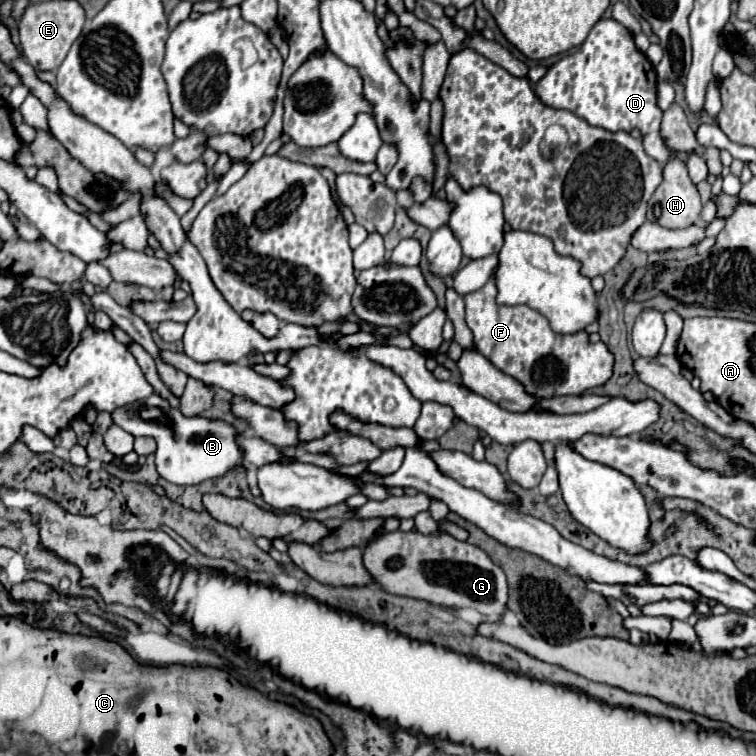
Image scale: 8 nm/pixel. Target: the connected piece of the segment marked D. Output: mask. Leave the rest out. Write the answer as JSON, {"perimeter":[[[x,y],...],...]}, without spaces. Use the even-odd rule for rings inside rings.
{"perimeter":[[[601,19],[589,33],[589,37],[585,39],[585,43],[575,51],[565,55],[563,59],[559,59],[557,63],[553,63],[549,67],[549,71],[545,73],[545,77],[541,77],[535,87],[533,87],[535,95],[549,107],[555,109],[567,109],[573,111],[575,115],[583,117],[589,125],[595,127],[603,127],[607,131],[633,131],[639,129],[643,135],[643,147],[645,153],[653,159],[657,159],[659,163],[665,163],[669,159],[671,153],[675,153],[667,141],[661,135],[661,119],[663,119],[663,111],[657,105],[657,79],[655,79],[655,67],[651,65],[651,61],[635,47],[633,43],[633,35],[617,21],[613,19]]]}

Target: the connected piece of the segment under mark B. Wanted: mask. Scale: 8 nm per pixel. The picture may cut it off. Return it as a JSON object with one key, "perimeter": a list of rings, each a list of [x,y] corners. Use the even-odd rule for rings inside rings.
{"perimeter":[[[151,395],[151,397],[147,397],[143,403],[135,403],[135,405],[131,405],[131,407],[121,407],[119,411],[113,411],[113,421],[115,421],[115,425],[123,427],[125,431],[129,431],[129,433],[131,433],[131,435],[135,435],[135,437],[139,437],[139,435],[149,435],[149,437],[153,437],[153,439],[157,441],[155,463],[157,463],[157,471],[159,471],[159,475],[161,475],[161,477],[165,477],[167,481],[171,481],[171,483],[175,483],[175,485],[199,485],[199,483],[201,483],[201,481],[205,481],[205,479],[215,479],[215,477],[221,477],[221,475],[225,475],[229,469],[233,469],[233,467],[237,467],[237,465],[241,465],[239,447],[237,447],[237,443],[235,443],[235,435],[237,435],[237,431],[235,431],[233,427],[229,427],[229,425],[225,425],[225,423],[221,423],[221,421],[209,421],[209,419],[203,419],[203,417],[185,417],[179,409],[169,407],[169,403],[167,403],[165,399],[161,399],[159,395]],[[143,403],[145,403],[145,407],[159,407],[159,409],[163,409],[163,411],[165,411],[165,415],[171,419],[171,425],[163,425],[163,423],[159,423],[159,421],[145,421],[145,419],[141,419],[141,417],[139,417],[139,409],[141,409],[141,405],[143,405]]]}

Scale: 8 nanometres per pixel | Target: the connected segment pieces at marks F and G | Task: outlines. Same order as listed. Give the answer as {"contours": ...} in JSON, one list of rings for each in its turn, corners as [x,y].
{"contours":[[[[495,271],[479,291],[465,295],[465,323],[473,333],[475,347],[499,371],[517,379],[525,391],[539,399],[581,395],[587,389],[605,385],[613,375],[615,357],[603,341],[591,343],[587,331],[571,335],[555,333],[549,321],[533,309],[497,305]]],[[[383,533],[365,549],[363,567],[391,595],[405,595],[449,609],[471,607],[493,619],[505,613],[507,579],[503,569],[497,567],[483,549],[467,541],[457,541],[447,533]]]]}

